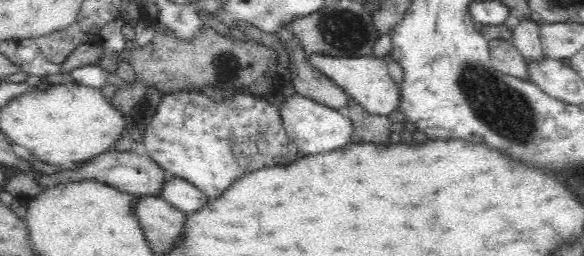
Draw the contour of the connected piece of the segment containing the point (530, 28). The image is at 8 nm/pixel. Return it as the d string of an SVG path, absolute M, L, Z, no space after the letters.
M536 18L522 19L520 23L513 22L512 29L512 37L510 40L517 47L517 50L525 57L526 61L541 60L546 57L539 38L540 23Z

